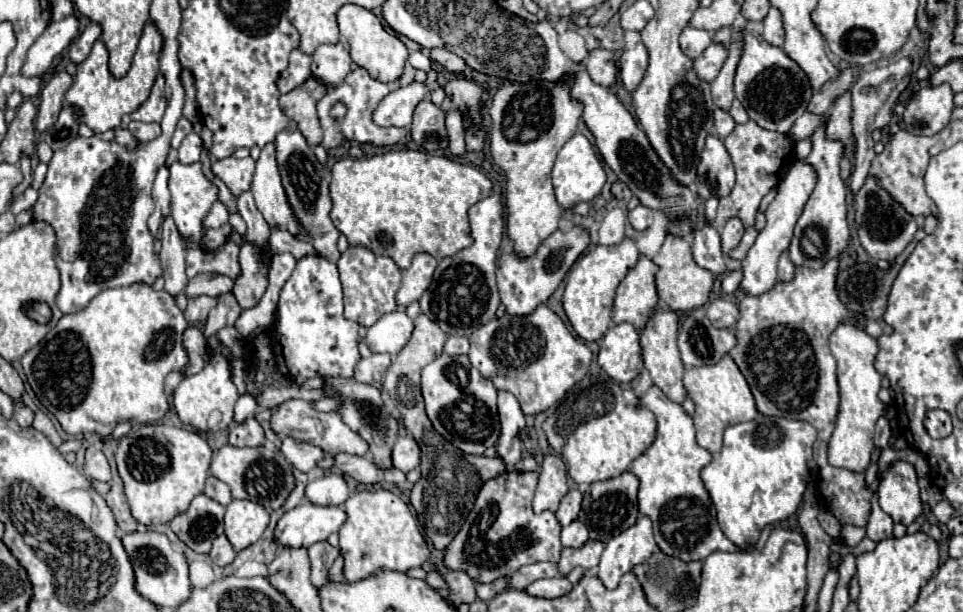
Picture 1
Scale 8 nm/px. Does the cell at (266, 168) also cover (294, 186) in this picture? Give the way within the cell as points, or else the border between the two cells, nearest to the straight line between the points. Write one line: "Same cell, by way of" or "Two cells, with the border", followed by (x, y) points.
Two cells, with the border (274, 142), (276, 160), (285, 195), (287, 196), (290, 208), (293, 210), (293, 217), (301, 225)

